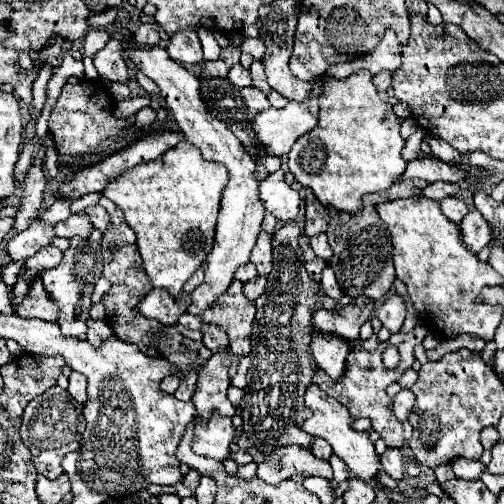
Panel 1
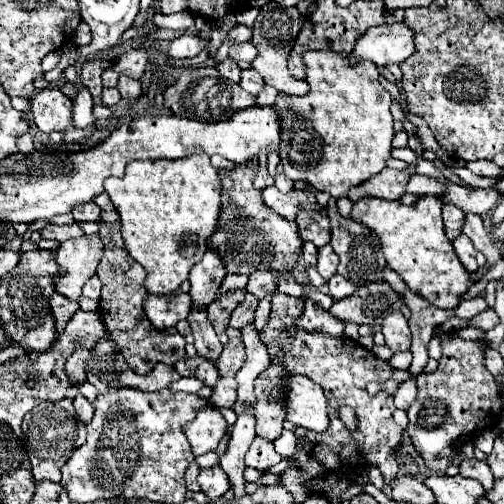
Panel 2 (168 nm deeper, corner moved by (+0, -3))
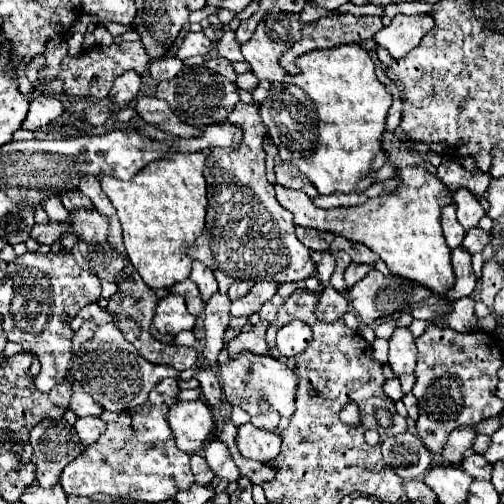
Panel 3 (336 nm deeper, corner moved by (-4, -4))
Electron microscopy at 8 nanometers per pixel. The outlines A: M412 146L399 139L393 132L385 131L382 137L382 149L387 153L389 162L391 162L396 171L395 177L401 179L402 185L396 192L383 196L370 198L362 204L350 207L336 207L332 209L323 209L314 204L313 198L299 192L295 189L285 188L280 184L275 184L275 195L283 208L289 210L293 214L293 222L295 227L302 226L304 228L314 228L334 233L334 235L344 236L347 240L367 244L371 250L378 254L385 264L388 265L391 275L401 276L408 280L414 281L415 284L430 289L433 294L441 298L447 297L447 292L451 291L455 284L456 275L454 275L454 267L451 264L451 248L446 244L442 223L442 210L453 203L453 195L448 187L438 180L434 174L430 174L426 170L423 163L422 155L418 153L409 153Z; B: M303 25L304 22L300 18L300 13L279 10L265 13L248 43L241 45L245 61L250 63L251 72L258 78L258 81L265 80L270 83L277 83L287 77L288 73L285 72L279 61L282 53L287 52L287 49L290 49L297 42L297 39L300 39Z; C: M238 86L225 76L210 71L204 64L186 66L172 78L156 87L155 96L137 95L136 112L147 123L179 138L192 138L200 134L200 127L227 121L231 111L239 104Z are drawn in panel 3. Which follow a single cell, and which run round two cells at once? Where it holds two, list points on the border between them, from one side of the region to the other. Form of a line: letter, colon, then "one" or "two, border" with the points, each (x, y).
A: one
B: one
C: two, border (154, 97), (163, 99), (169, 109), (183, 123), (199, 128)

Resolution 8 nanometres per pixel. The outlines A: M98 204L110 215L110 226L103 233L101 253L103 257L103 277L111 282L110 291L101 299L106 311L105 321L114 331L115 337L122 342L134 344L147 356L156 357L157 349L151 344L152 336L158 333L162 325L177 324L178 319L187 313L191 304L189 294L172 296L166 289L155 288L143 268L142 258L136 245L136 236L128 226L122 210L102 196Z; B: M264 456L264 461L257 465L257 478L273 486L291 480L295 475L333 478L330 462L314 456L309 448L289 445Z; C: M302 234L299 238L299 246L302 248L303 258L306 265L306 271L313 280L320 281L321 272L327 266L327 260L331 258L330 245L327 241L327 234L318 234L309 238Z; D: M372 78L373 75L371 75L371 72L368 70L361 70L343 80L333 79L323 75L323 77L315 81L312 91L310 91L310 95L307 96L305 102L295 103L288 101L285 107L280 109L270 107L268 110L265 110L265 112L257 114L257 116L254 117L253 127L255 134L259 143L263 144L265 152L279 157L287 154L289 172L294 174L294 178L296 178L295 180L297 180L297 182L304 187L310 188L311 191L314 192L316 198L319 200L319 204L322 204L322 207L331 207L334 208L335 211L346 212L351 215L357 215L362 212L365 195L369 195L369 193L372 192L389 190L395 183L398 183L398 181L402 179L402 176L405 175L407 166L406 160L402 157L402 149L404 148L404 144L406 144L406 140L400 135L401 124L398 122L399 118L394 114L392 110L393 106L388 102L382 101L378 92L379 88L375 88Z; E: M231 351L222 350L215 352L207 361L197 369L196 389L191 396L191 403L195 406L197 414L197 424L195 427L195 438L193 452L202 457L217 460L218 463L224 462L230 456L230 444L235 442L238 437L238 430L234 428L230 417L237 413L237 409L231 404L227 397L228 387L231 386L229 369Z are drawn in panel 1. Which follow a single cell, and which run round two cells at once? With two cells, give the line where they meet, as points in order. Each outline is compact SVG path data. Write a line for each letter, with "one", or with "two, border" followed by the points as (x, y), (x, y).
A: two, border (152, 286), (136, 307), (145, 317), (157, 320), (162, 324)
B: one
C: two, border (310, 242), (309, 246), (311, 249), (326, 261)
D: two, border (323, 77), (322, 93), (318, 101), (317, 125), (302, 135), (292, 145), (287, 155)
E: two, border (197, 417), (206, 420), (215, 412), (229, 417)

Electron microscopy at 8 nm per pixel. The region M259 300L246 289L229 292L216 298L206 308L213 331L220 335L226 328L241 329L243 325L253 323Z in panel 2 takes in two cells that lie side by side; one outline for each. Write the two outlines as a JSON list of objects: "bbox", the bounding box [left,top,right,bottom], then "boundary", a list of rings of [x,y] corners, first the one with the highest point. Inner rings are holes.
[{"bbox":[205,289,246,335],"boundary":[[[246,289],[229,292],[229,294],[217,297],[213,303],[205,307],[208,319],[215,333],[220,335],[227,331],[226,328],[229,327],[232,312],[244,300],[246,293]]]},{"bbox":[230,293,259,329],"boundary":[[[246,293],[244,300],[236,306],[232,316],[230,317],[230,327],[241,329],[243,325],[253,323],[254,315],[258,307],[259,300],[252,296],[250,293]]]}]

